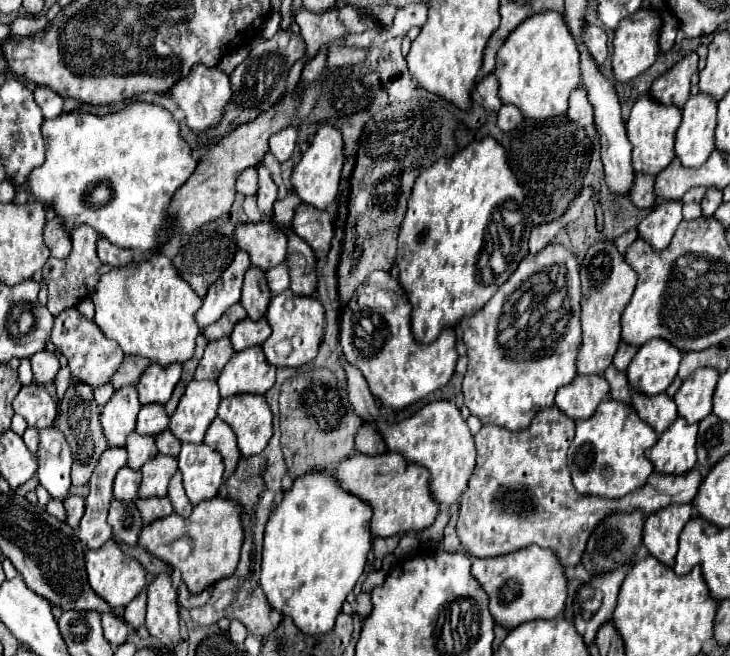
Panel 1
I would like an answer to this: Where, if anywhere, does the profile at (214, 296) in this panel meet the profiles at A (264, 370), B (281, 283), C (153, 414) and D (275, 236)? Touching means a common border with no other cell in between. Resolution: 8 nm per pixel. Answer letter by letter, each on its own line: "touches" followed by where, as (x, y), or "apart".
A: apart
B: apart
C: apart
D: touches (247, 255)

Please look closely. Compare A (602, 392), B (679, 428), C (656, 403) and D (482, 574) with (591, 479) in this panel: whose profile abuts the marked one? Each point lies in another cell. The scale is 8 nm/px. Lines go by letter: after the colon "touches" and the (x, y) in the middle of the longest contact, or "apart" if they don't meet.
A: touches (594, 411)
B: touches (648, 457)
C: touches (643, 420)
D: apart

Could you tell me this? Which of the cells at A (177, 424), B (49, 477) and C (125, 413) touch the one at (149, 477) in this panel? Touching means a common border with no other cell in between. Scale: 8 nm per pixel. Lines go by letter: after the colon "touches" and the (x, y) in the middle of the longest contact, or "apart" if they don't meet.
A: apart
B: apart
C: apart

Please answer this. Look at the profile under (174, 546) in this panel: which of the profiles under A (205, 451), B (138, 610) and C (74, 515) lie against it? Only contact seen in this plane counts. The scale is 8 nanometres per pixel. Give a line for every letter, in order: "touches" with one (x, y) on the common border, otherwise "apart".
A: touches (204, 499)
B: apart
C: apart

